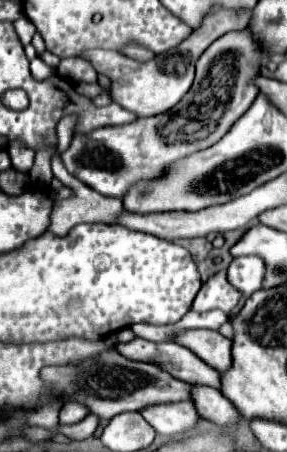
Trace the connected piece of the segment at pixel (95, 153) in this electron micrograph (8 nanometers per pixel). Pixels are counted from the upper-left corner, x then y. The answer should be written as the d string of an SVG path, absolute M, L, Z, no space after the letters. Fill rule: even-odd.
M248 30L226 32L198 58L194 84L174 108L158 116L136 118L130 124L96 128L94 132L78 136L74 134L68 150L60 154L60 160L74 178L96 192L122 198L130 184L154 180L166 170L166 164L218 142L258 96L252 78L258 76L262 60L264 54ZM168 134L178 136L168 142Z

